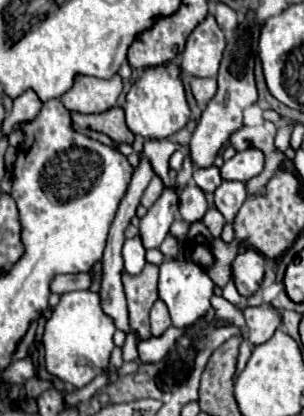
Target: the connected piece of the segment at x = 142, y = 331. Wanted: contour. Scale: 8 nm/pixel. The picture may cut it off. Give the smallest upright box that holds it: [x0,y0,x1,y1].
[122,264,158,360]

